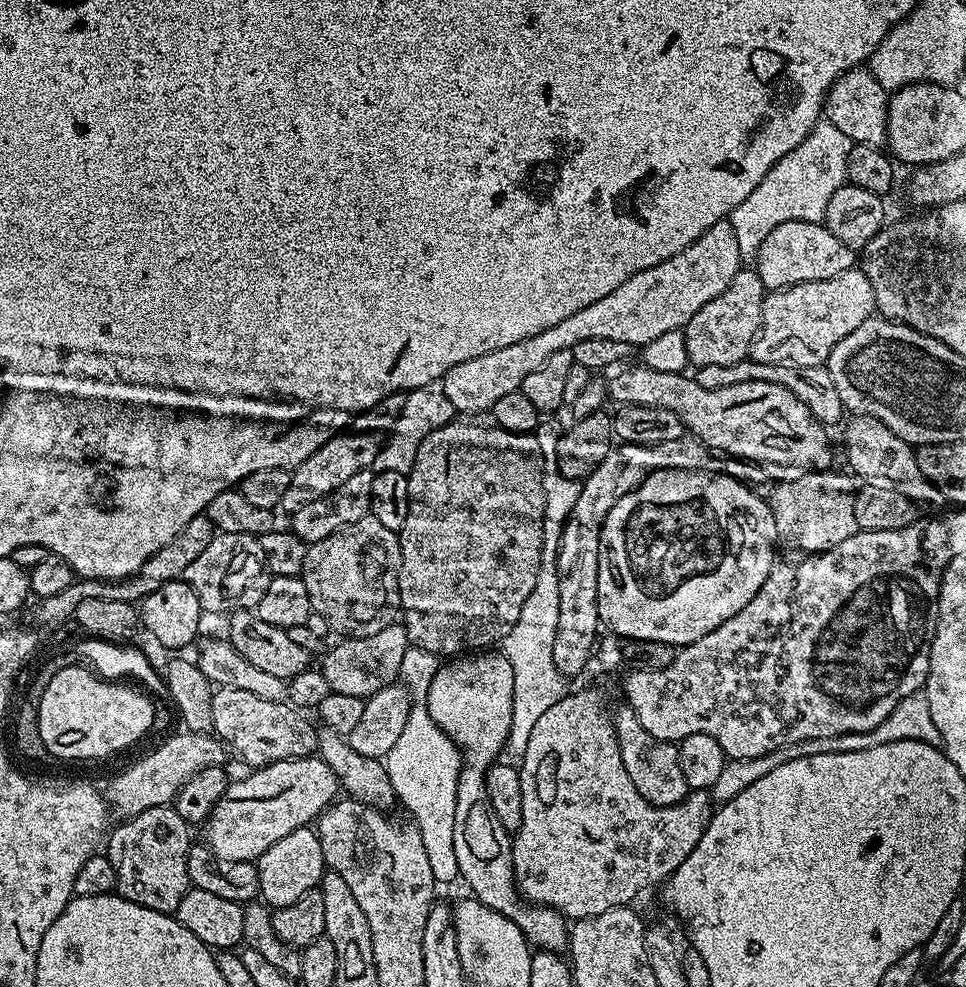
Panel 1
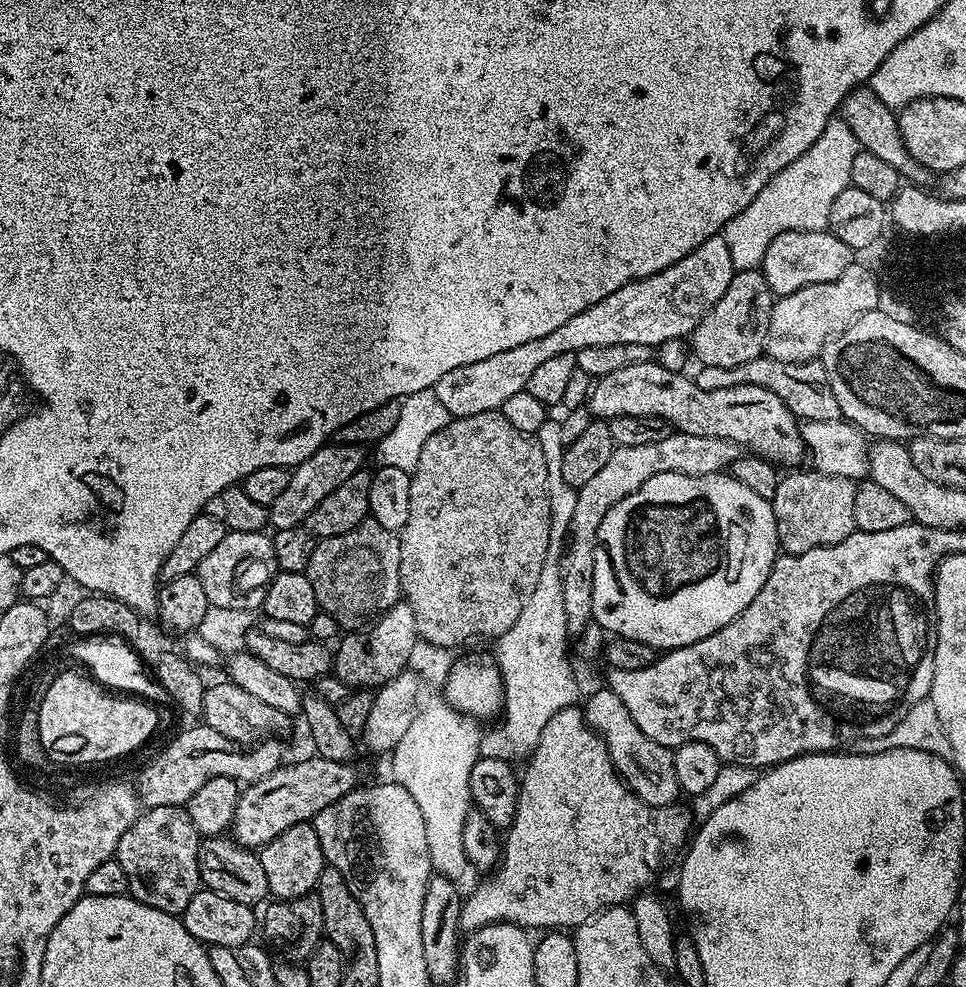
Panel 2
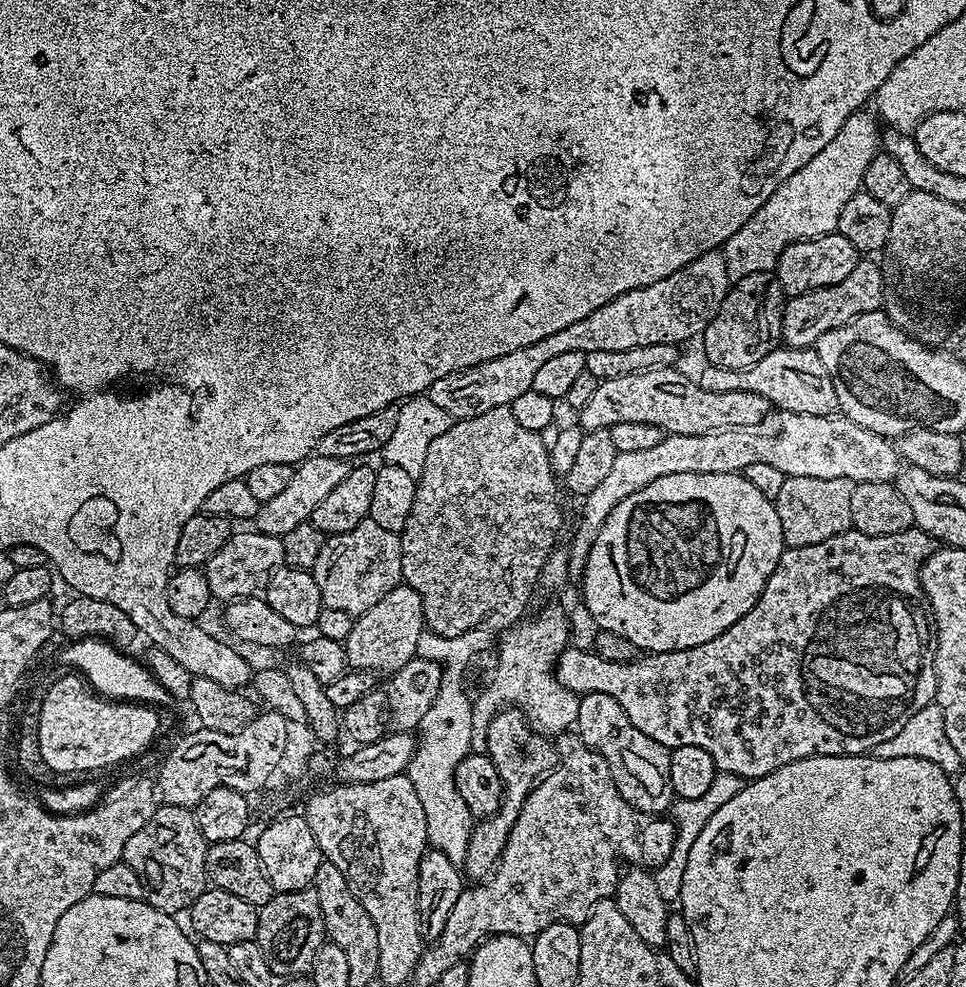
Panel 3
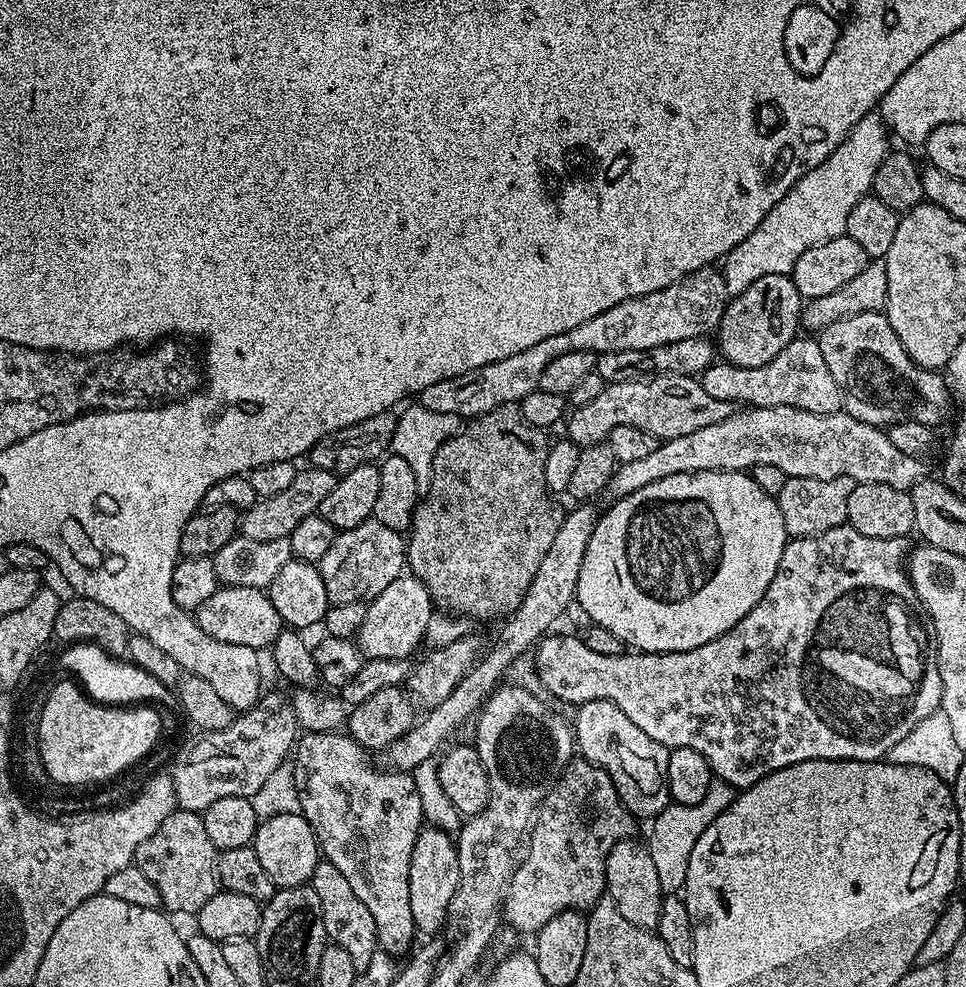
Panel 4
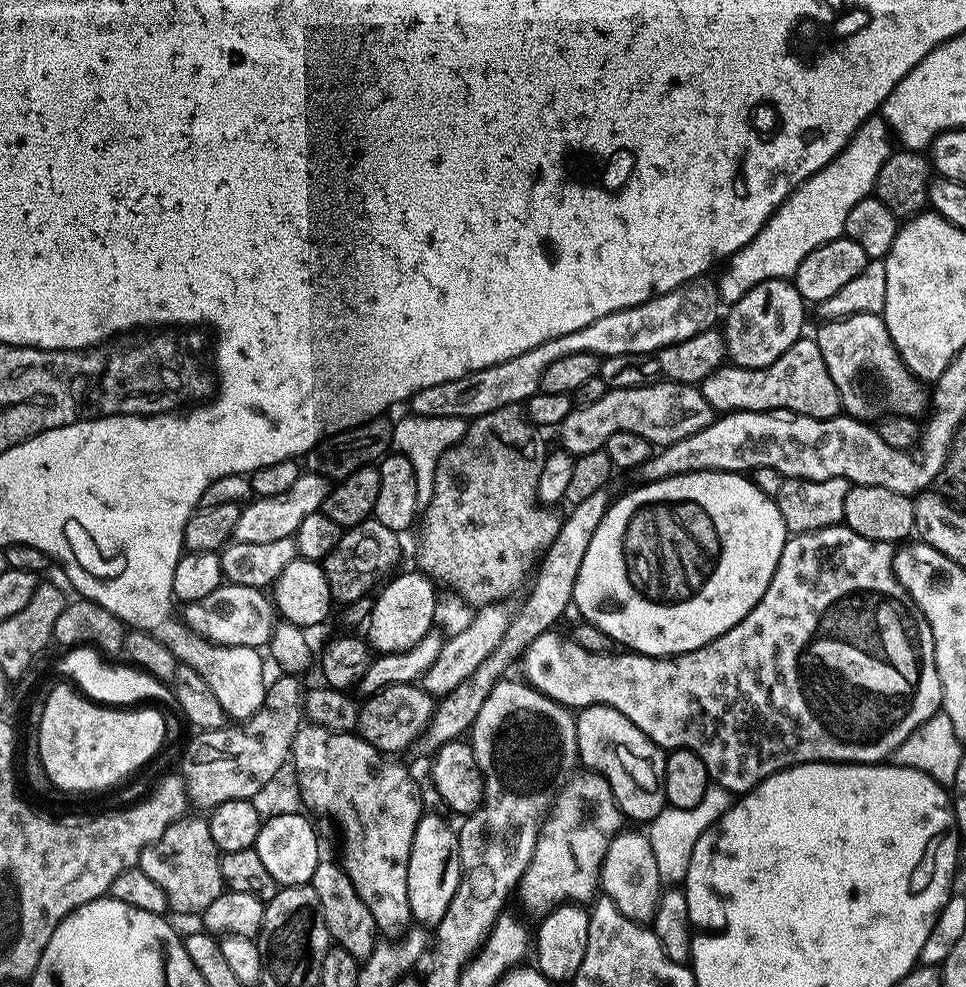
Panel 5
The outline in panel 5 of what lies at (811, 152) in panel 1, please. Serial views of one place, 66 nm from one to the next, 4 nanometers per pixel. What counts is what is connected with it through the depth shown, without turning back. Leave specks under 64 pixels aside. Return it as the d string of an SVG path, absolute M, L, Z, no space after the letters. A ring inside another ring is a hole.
M877 114L868 118L852 136L850 143L830 163L827 163L822 170L816 171L809 180L803 180L798 187L794 188L791 194L776 207L776 212L762 226L762 230L758 230L758 234L754 234L754 238L750 242L746 242L746 246L742 246L742 250L738 250L734 255L728 257L723 265L724 273L720 276L719 303L731 306L734 302L738 302L738 298L742 298L742 294L754 290L754 286L758 286L758 282L787 280L795 277L798 266L802 266L802 258L806 258L806 254L818 250L818 246L822 246L826 242L841 239L844 236L846 217L850 215L850 210L873 193L878 172L891 156L890 142L892 143L891 131L883 115Z

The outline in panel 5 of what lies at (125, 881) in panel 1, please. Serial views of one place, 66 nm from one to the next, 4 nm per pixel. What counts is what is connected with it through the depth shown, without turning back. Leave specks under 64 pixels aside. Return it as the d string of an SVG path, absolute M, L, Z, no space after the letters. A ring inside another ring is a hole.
M189 815L183 820L176 820L146 850L142 850L138 867L153 882L158 882L162 890L166 890L169 909L176 912L196 912L203 914L206 906L226 891L220 865L221 851L214 846L214 838L210 834L207 819Z

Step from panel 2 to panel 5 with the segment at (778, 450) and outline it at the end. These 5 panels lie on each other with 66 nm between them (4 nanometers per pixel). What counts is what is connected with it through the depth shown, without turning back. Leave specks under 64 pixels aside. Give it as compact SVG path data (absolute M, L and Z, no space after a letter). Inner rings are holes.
M659 379L637 388L610 388L591 406L573 407L572 412L566 414L560 423L559 447L569 452L573 458L598 452L603 449L606 438L610 438L610 434L618 434L618 430L642 434L642 438L649 440L653 446L663 446L678 442L690 434L698 434L698 430L710 426L713 419L710 402L706 402L699 387Z

